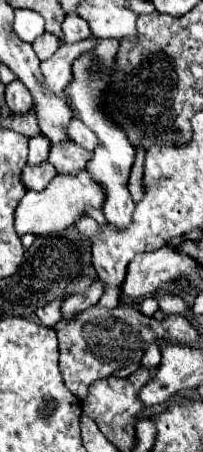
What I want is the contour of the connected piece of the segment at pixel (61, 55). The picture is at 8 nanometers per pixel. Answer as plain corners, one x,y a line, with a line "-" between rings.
92,39
80,41
80,43
72,43
72,45
60,45
60,49
46,61
42,61
40,69
42,69
42,77
44,77
44,87
54,93
54,95
62,95
64,87
70,81
70,67
72,61
76,57
80,57
84,51
88,51
92,47

